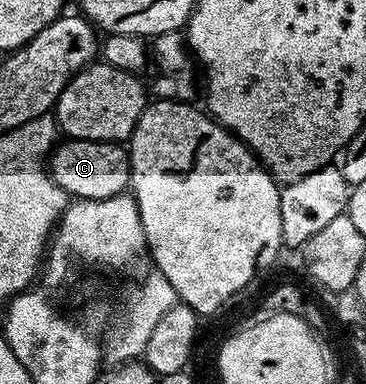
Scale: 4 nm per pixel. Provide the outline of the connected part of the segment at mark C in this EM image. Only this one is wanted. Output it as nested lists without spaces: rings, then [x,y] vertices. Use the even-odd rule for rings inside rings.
[[[65,138],[50,156],[50,174],[73,200],[109,199],[123,195],[132,182],[132,160],[120,143]]]

